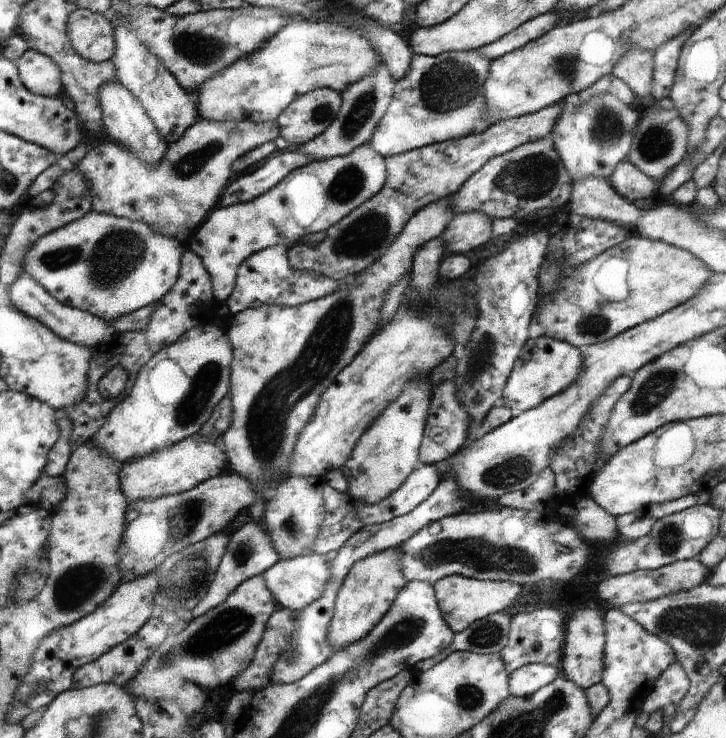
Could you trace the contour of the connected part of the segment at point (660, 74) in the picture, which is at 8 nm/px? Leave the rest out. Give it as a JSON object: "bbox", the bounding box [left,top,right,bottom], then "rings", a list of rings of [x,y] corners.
{"bbox":[652,30,692,102],"rings":[[[692,30],[677,35],[653,53],[654,80],[652,95],[657,102],[671,94],[671,89],[675,84],[675,72],[678,70],[680,61],[679,57],[682,55],[683,45],[687,43],[690,34],[692,34]]]}

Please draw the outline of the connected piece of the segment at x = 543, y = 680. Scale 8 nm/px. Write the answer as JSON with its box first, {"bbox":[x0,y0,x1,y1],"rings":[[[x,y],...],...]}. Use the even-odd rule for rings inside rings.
{"bbox":[510,663,558,697],"rings":[[[531,663],[510,674],[510,692],[514,697],[535,695],[540,688],[550,685],[558,676],[551,665]]]}

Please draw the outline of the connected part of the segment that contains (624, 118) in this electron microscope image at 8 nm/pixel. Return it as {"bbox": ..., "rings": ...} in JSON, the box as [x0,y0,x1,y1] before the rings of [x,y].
{"bbox":[550,95,642,184],"rings":[[[611,95],[595,97],[584,105],[578,105],[575,98],[566,100],[562,118],[555,125],[550,138],[554,141],[555,151],[562,158],[573,184],[591,177],[610,178],[618,164],[627,159],[635,136],[635,127],[641,117],[642,113]]]}

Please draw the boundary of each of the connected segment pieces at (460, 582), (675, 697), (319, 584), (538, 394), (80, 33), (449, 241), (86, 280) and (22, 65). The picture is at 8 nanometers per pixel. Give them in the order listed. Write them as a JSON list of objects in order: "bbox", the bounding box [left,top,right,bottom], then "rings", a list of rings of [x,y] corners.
[{"bbox":[434,575,522,633],"rings":[[[449,575],[434,585],[435,596],[440,596],[439,608],[444,608],[444,616],[448,616],[448,624],[456,628],[456,633],[465,631],[478,620],[487,619],[495,613],[508,608],[520,594],[522,586],[507,581],[484,581],[461,575]]]},{"bbox":[642,660,689,722],"rings":[[[677,660],[659,677],[652,692],[642,704],[642,712],[651,715],[655,711],[663,714],[664,722],[671,722],[679,701],[689,690],[689,681],[685,671]]]},{"bbox":[262,553,332,611],"rings":[[[309,553],[292,559],[280,559],[274,567],[268,568],[262,574],[266,586],[274,594],[281,607],[294,611],[303,610],[308,604],[320,599],[332,580],[332,564],[326,561],[325,556]]]},{"bbox":[501,337,586,415],"rings":[[[551,337],[529,338],[520,350],[514,369],[507,379],[501,401],[515,415],[539,407],[547,399],[560,395],[574,385],[582,374],[586,357],[574,345]]]},{"bbox":[68,8,115,63],"rings":[[[77,8],[68,20],[75,52],[85,60],[102,63],[115,57],[115,26],[108,16]]]},{"bbox":[440,211,492,255],"rings":[[[481,211],[458,213],[440,237],[450,253],[463,255],[491,240],[492,224],[492,218]]]},{"bbox":[24,212,186,322],"rings":[[[88,212],[83,218],[42,236],[26,252],[24,273],[34,277],[55,300],[64,305],[90,312],[106,322],[120,319],[150,304],[158,303],[175,287],[176,278],[179,278],[180,256],[186,250],[182,250],[174,237],[164,238],[150,228],[150,225],[146,226],[146,223],[136,219]]]},{"bbox":[14,50,62,97],"rings":[[[28,50],[22,58],[14,62],[20,70],[24,85],[27,89],[30,89],[32,93],[46,97],[56,97],[56,94],[60,92],[62,72],[50,57]]]}]

